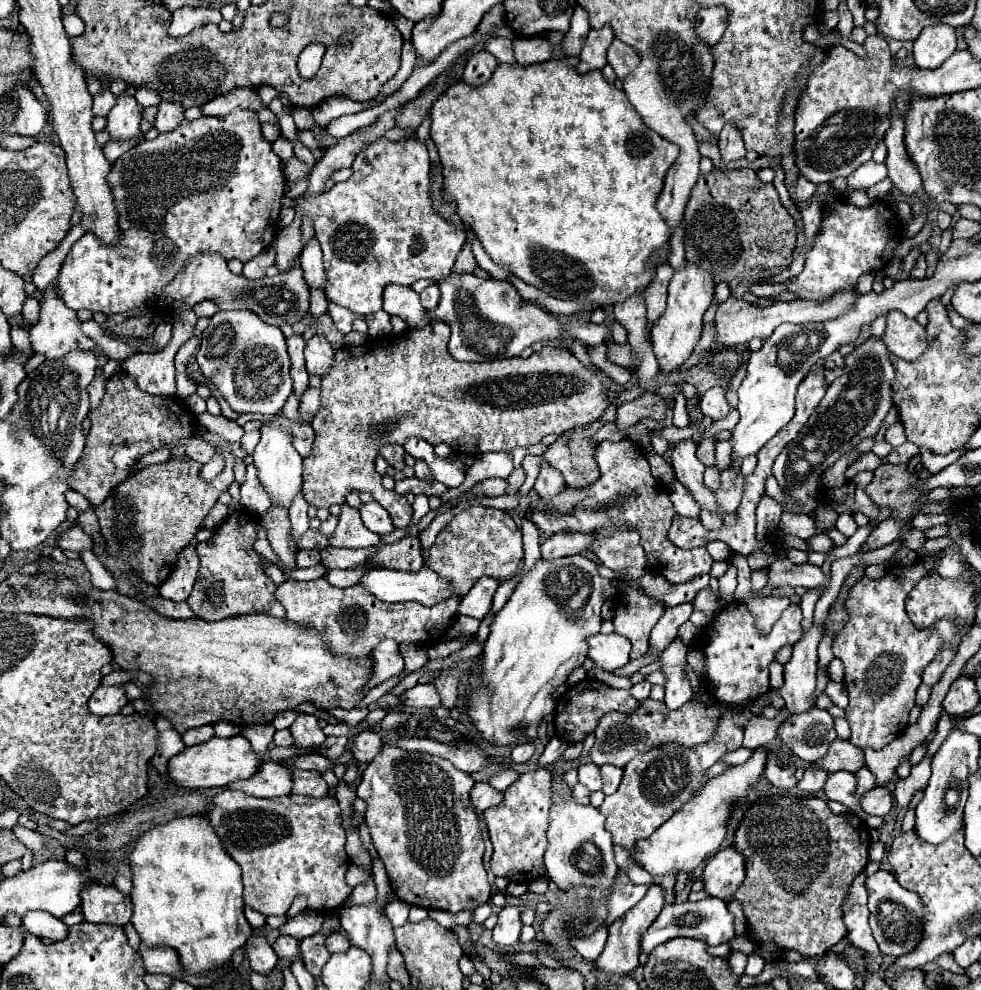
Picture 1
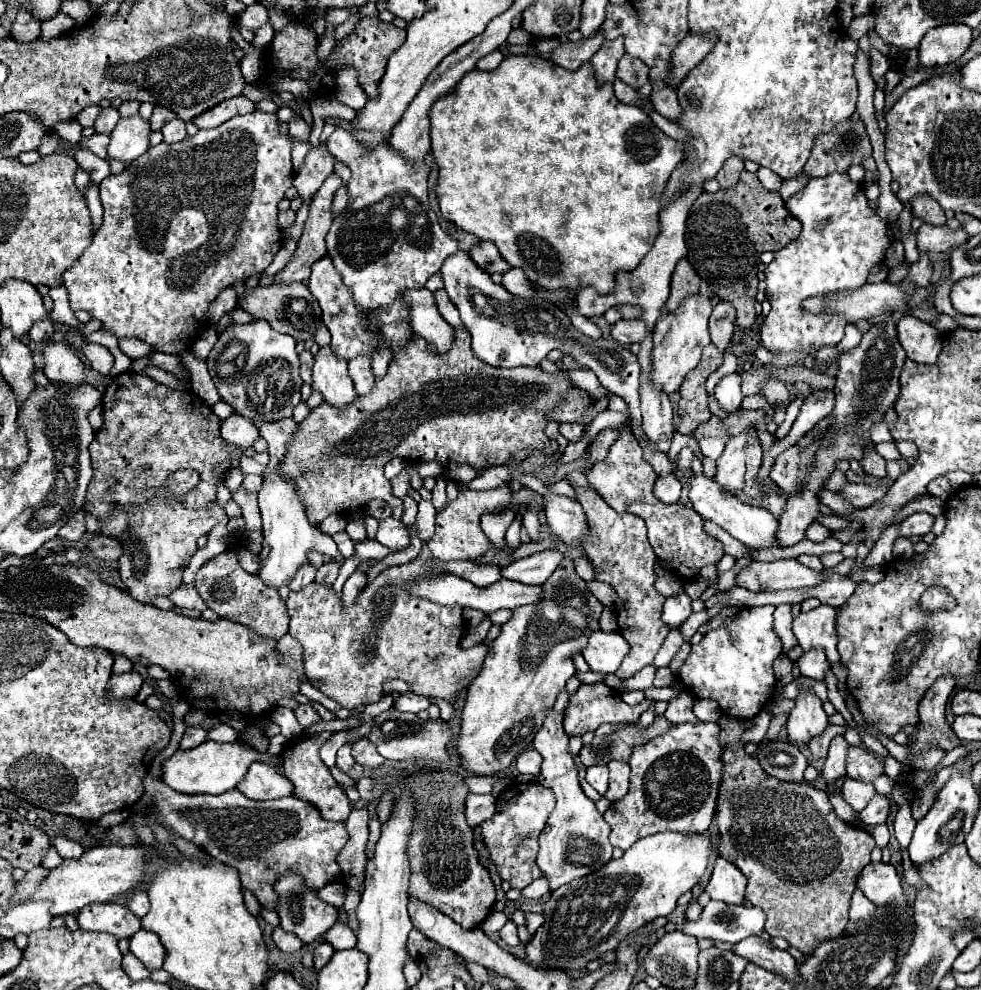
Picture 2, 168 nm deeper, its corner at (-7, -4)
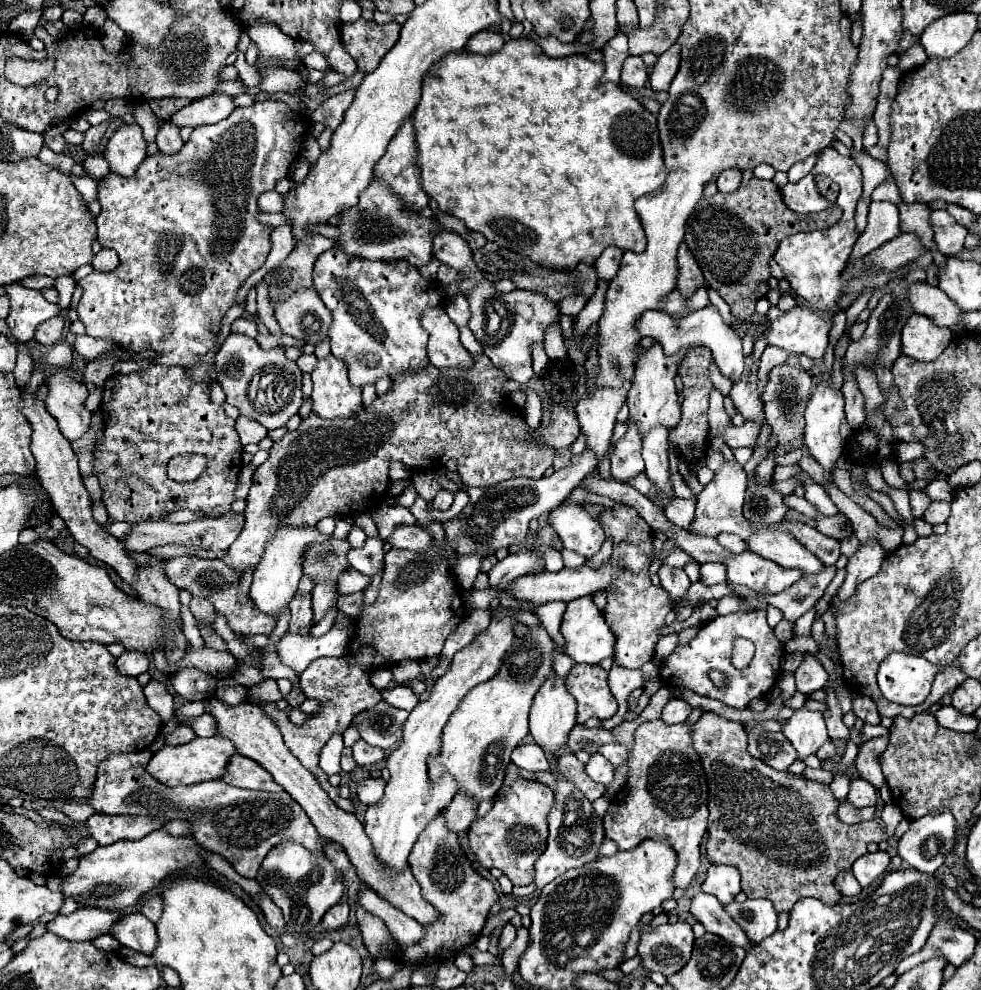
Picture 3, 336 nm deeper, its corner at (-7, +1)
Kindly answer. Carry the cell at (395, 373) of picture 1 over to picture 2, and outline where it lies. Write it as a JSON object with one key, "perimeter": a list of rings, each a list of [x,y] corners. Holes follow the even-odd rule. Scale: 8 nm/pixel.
{"perimeter":[[[465,327],[455,329],[455,341],[449,353],[431,355],[427,343],[413,339],[395,361],[389,363],[389,371],[383,379],[375,381],[373,393],[357,397],[349,407],[331,407],[321,403],[301,423],[281,463],[283,475],[293,479],[303,499],[305,515],[313,525],[319,525],[325,517],[347,511],[363,511],[371,499],[383,499],[392,509],[392,517],[401,519],[403,501],[393,497],[389,479],[383,479],[383,467],[389,459],[401,457],[411,461],[437,461],[445,469],[451,465],[469,465],[475,471],[483,471],[497,465],[507,465],[509,459],[523,449],[547,451],[549,437],[543,433],[549,423],[545,411],[551,409],[573,385],[563,375],[549,375],[539,367],[515,367],[499,369],[475,359],[471,351],[471,335]]]}

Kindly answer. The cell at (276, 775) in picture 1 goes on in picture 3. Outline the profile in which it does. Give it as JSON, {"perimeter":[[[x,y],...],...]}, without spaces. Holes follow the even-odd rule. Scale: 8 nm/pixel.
{"perimeter":[[[235,754],[231,758],[223,780],[231,786],[247,788],[247,790],[265,790],[265,792],[283,790],[277,782],[273,782],[273,776],[263,766],[259,766],[255,760],[249,760],[247,756],[241,754]]]}

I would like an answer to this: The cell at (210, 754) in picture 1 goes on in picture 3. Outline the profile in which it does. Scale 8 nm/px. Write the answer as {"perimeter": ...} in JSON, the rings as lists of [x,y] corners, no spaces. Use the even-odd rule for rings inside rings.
{"perimeter":[[[211,736],[211,738],[195,738],[189,744],[183,746],[169,746],[165,744],[151,762],[147,764],[147,772],[151,772],[159,782],[167,786],[181,786],[181,784],[199,784],[205,780],[217,780],[223,778],[227,772],[227,764],[231,756],[237,754],[237,748],[231,740],[221,738],[221,736]]]}

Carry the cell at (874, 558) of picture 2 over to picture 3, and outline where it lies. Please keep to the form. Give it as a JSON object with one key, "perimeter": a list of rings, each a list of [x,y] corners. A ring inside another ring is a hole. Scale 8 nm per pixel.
{"perimeter":[[[911,490],[911,512],[913,512],[915,518],[921,518],[929,504],[931,504],[931,500],[925,496],[925,492]]]}

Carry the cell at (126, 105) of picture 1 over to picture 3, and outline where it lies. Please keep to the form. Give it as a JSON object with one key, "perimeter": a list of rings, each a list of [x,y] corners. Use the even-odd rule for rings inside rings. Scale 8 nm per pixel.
{"perimeter":[[[123,124],[109,138],[107,148],[103,152],[107,158],[111,172],[121,176],[135,174],[137,166],[147,156],[147,142],[143,140],[143,130],[139,124]]]}

